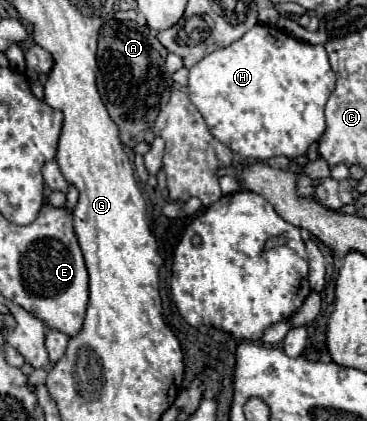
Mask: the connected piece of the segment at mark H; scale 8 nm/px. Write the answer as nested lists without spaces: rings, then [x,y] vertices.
[[[257,23],[229,47],[205,55],[189,69],[187,89],[193,105],[203,115],[211,135],[247,159],[269,161],[271,157],[299,157],[325,131],[325,103],[333,93],[337,77],[329,65],[323,45],[311,45],[289,33]]]

